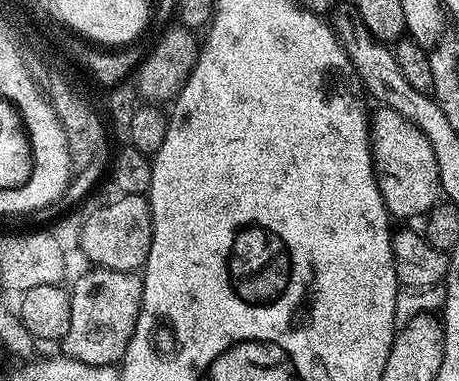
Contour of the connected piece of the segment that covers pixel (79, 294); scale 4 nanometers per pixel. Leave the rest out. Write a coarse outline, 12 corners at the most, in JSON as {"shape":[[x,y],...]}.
{"shape":[[100,266],[70,291],[60,347],[118,365],[142,308],[136,271]]}

